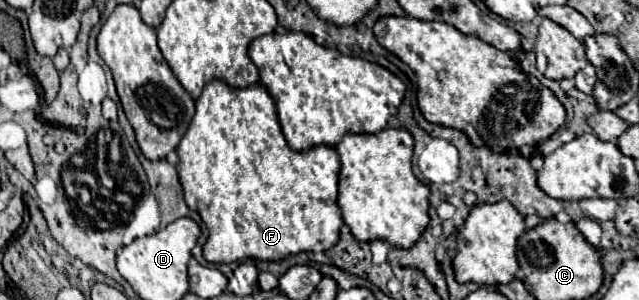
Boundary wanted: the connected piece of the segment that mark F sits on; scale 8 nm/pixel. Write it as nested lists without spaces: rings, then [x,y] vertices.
[[[221,79],[209,81],[195,101],[195,115],[177,147],[177,155],[185,203],[201,215],[209,229],[209,239],[203,247],[203,257],[209,263],[233,263],[239,259],[279,261],[301,251],[327,251],[337,243],[343,225],[337,207],[339,155],[327,145],[293,151],[281,133],[275,101],[261,83],[237,89]]]

